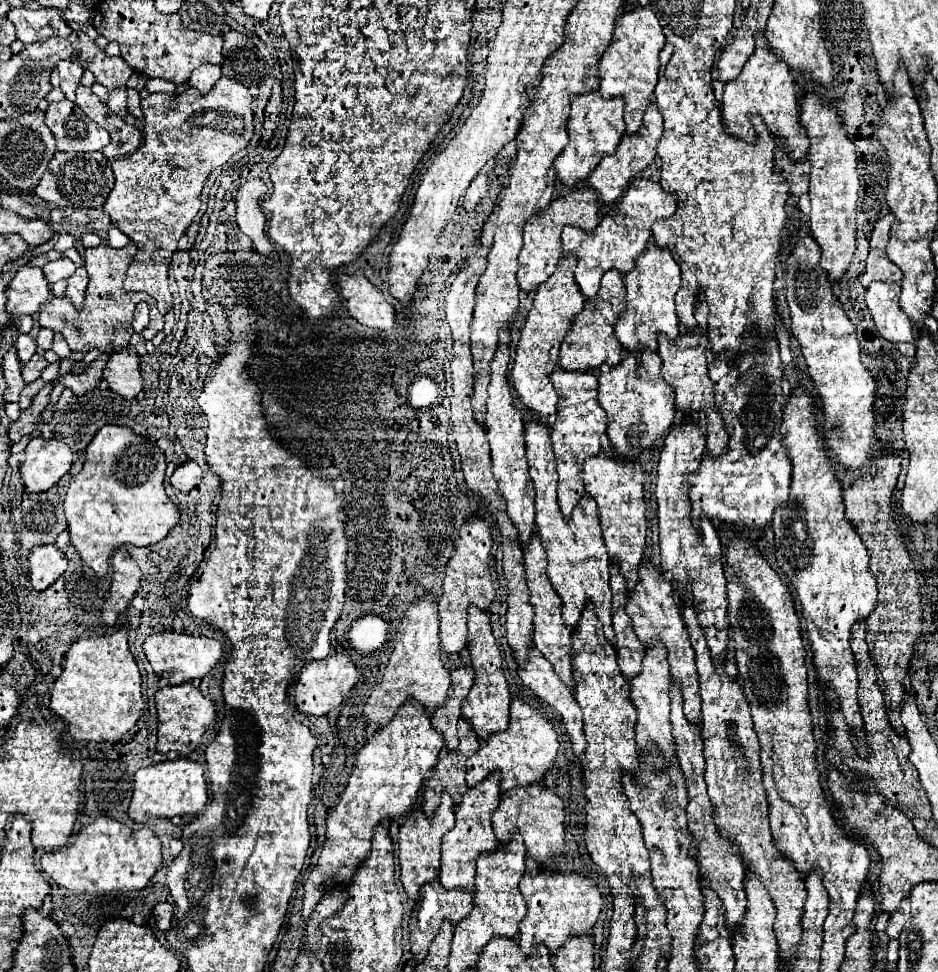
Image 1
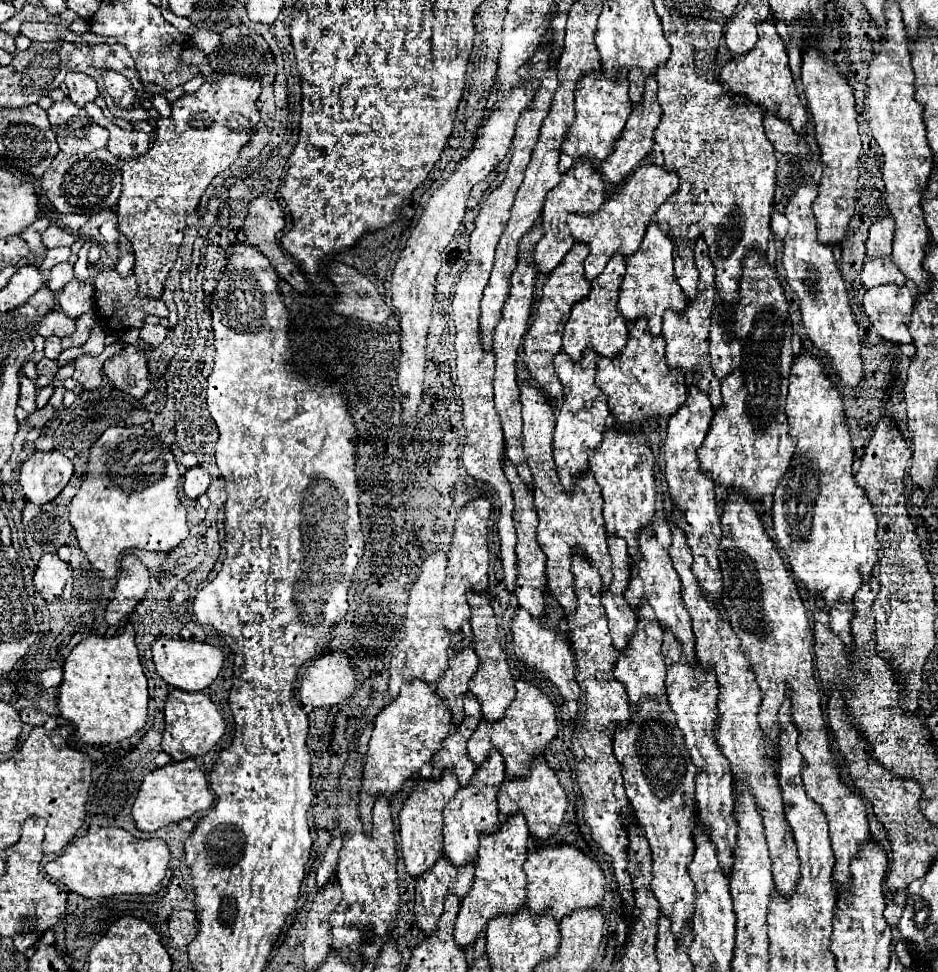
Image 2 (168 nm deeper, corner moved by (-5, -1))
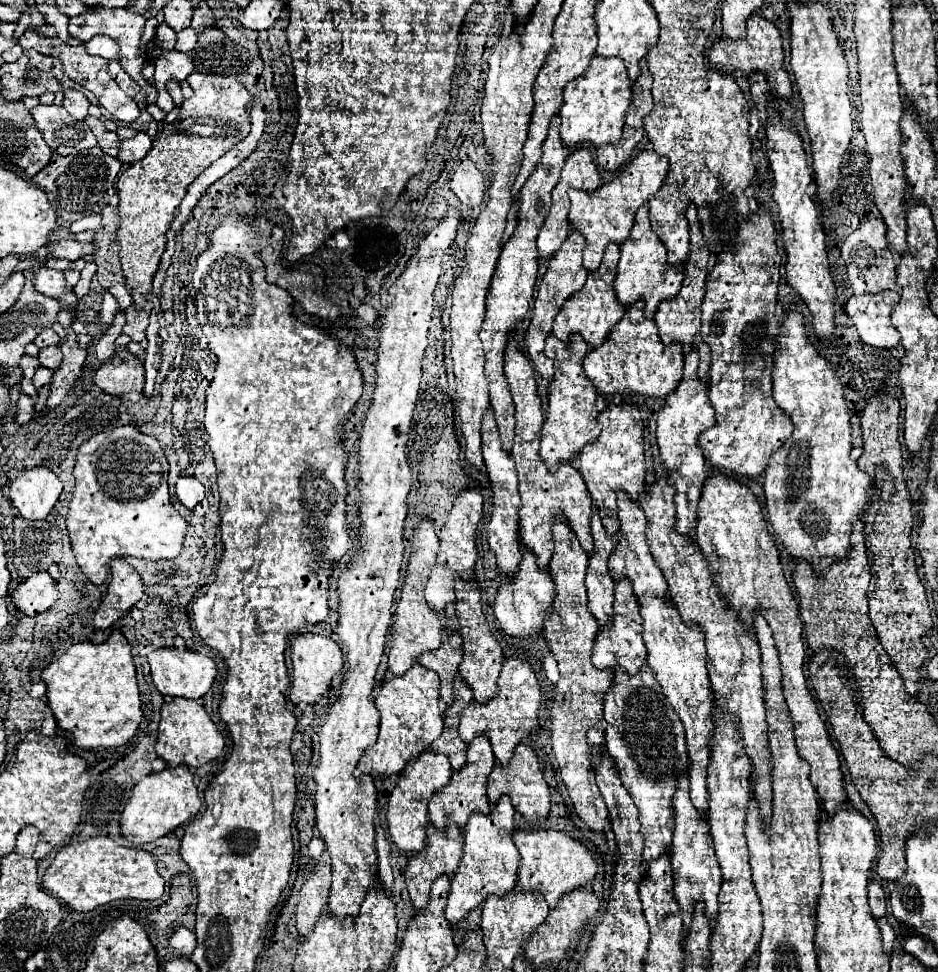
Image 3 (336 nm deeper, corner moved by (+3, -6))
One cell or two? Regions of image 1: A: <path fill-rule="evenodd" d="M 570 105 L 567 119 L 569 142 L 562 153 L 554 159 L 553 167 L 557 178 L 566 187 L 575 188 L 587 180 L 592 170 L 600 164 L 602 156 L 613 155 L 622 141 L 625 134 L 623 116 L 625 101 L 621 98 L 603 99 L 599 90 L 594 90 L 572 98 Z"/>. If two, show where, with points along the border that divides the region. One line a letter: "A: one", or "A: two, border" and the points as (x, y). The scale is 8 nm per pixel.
A: one

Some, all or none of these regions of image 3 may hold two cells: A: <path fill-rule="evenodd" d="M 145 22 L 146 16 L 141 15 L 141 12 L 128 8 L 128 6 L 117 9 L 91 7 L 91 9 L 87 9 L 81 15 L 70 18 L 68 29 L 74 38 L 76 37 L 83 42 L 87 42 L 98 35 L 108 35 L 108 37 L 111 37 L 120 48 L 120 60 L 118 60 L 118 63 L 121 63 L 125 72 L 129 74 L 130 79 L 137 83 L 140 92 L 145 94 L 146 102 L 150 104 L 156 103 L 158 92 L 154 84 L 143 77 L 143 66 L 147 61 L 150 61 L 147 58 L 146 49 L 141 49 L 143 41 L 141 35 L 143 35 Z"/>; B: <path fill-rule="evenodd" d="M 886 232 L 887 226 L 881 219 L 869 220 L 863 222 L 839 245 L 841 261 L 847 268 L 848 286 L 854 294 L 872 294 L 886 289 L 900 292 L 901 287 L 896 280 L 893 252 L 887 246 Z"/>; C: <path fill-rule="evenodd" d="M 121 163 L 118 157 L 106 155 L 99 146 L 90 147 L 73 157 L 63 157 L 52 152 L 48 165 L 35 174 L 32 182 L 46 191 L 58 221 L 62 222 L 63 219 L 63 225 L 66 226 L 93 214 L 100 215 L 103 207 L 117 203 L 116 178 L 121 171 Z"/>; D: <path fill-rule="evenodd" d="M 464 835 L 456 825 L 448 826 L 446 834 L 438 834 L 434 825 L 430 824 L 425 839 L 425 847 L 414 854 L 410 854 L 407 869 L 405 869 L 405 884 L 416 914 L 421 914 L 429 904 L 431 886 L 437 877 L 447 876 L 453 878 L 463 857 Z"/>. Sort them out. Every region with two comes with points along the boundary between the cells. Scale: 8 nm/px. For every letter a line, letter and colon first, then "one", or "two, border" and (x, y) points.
A: one
B: one
C: one
D: one

